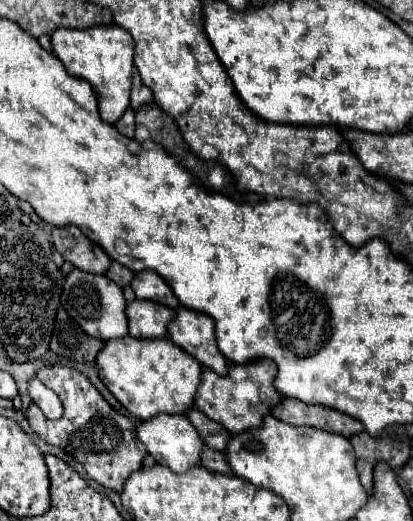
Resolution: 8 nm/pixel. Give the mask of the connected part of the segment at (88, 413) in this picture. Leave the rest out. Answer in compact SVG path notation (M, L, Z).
M42 365L38 369L38 379L60 397L64 413L60 419L48 419L38 405L30 405L26 409L26 417L32 431L48 445L56 445L72 455L86 469L86 475L92 481L110 491L122 493L124 481L134 471L142 469L144 457L148 455L146 447L136 437L134 423L114 411L110 403L100 395L100 391L92 385L92 381L74 367Z

